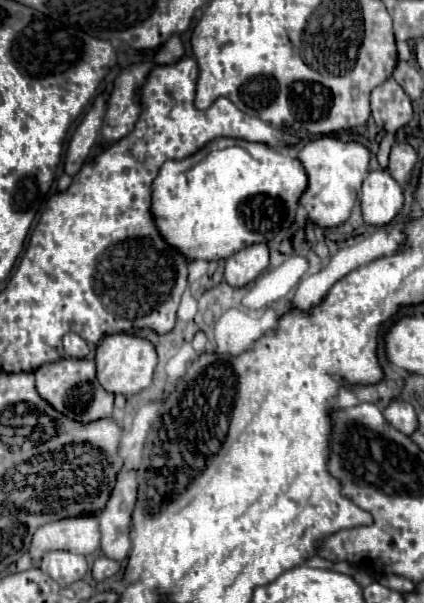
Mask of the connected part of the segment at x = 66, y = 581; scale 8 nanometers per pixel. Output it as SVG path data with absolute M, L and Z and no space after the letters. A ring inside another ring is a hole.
M55 550L43 556L41 566L39 566L47 576L51 576L57 584L69 586L77 580L81 580L87 574L87 560L81 554L65 552L65 550Z

